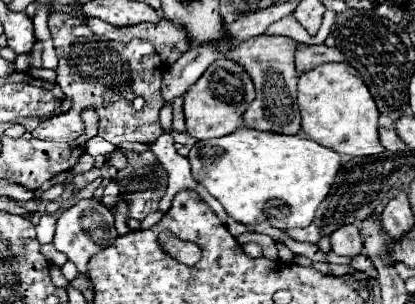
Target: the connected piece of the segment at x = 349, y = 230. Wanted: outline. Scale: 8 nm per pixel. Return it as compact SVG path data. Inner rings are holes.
M348 224L344 228L338 228L332 236L330 236L330 242L332 242L332 250L340 256L358 256L362 254L362 236L358 232L358 228L354 224Z

